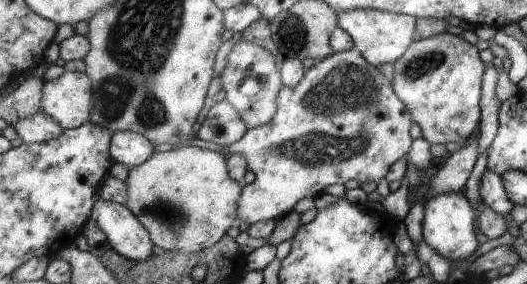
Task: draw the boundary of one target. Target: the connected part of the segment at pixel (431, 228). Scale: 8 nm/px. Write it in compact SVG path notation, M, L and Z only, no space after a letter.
M452 192L430 196L425 201L423 234L425 243L433 248L438 255L453 262L466 260L480 245L482 237L476 234L476 219L471 201L464 192Z

